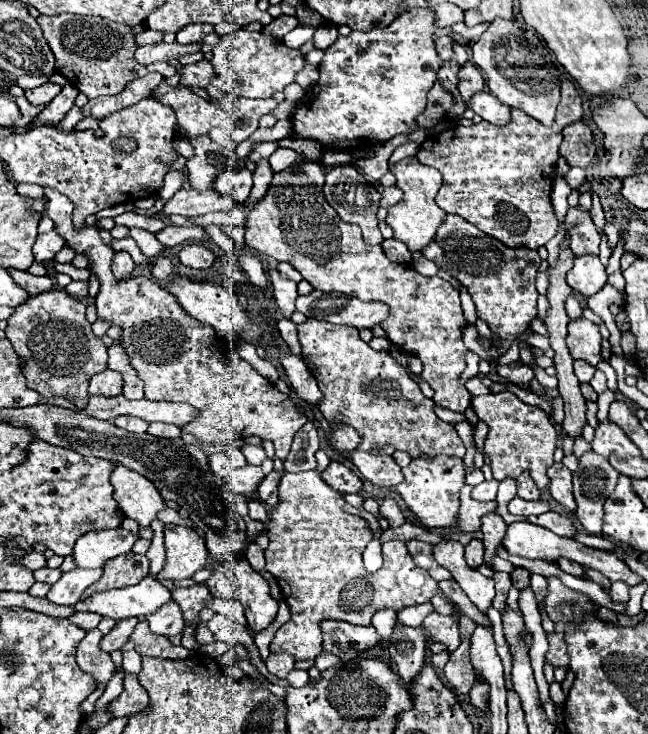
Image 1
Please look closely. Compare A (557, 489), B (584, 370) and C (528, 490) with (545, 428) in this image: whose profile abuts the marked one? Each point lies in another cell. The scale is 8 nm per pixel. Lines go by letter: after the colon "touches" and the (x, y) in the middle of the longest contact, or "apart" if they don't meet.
A: touches (547, 475)
B: apart
C: touches (531, 478)

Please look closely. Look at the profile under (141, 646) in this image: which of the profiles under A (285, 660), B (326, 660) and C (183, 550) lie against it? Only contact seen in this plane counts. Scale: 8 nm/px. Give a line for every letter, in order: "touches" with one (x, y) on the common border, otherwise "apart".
A: apart
B: apart
C: apart

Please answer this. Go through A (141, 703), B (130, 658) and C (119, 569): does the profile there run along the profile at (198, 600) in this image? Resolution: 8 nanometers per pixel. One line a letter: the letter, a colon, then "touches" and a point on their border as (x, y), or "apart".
A: apart
B: apart
C: apart

